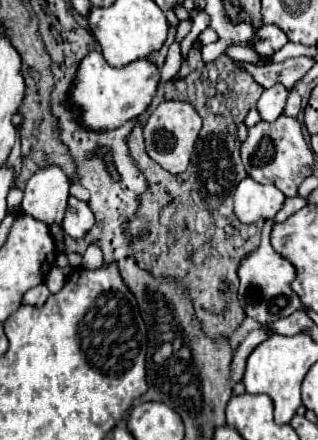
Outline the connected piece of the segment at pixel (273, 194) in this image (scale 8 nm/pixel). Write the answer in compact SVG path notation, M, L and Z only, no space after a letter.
M246 177L234 191L234 212L242 223L272 219L280 211L284 199L284 193L276 185L262 185Z

